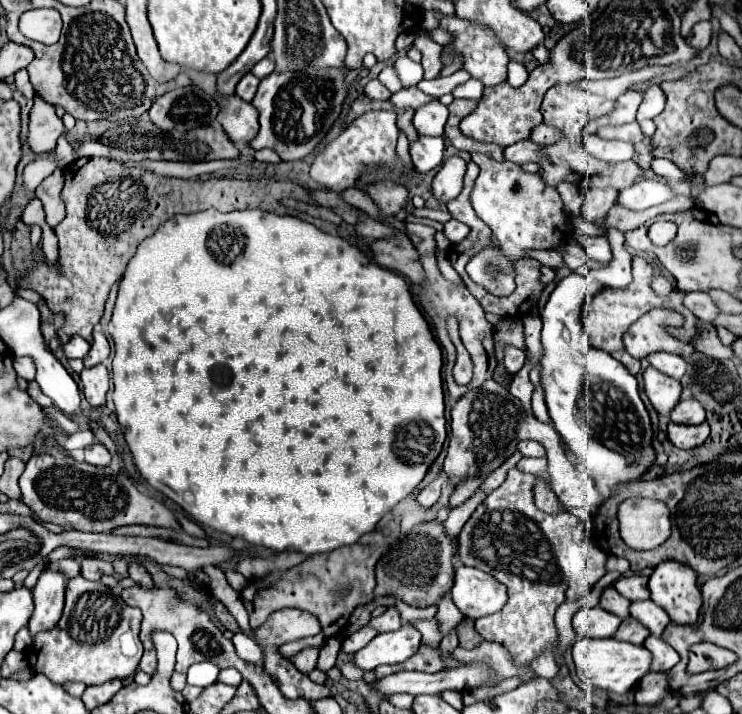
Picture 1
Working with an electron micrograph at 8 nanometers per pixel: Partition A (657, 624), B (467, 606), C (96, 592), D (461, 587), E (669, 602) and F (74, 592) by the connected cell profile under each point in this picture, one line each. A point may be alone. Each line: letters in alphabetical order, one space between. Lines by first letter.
A
B D
C F
E

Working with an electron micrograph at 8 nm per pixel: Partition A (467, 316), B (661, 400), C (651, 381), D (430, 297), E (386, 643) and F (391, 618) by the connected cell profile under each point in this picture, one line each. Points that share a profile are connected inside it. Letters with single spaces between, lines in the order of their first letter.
A D
B C
E
F

